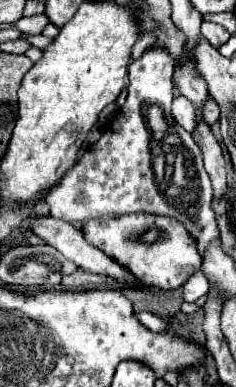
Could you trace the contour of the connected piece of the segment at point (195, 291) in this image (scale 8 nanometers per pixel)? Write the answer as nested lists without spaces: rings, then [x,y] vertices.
[[[195,272],[185,284],[183,284],[183,300],[195,302],[197,298],[205,296],[209,292],[209,282],[201,272]]]

